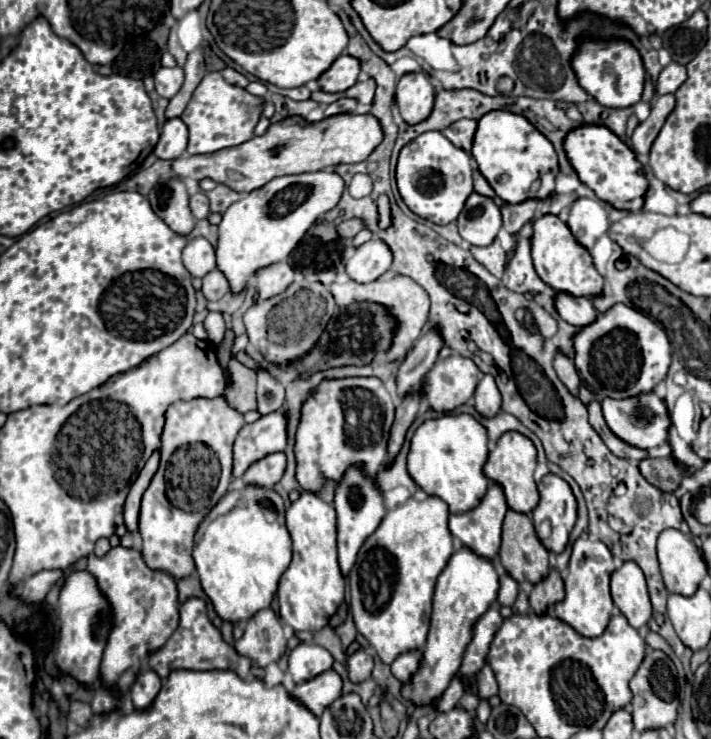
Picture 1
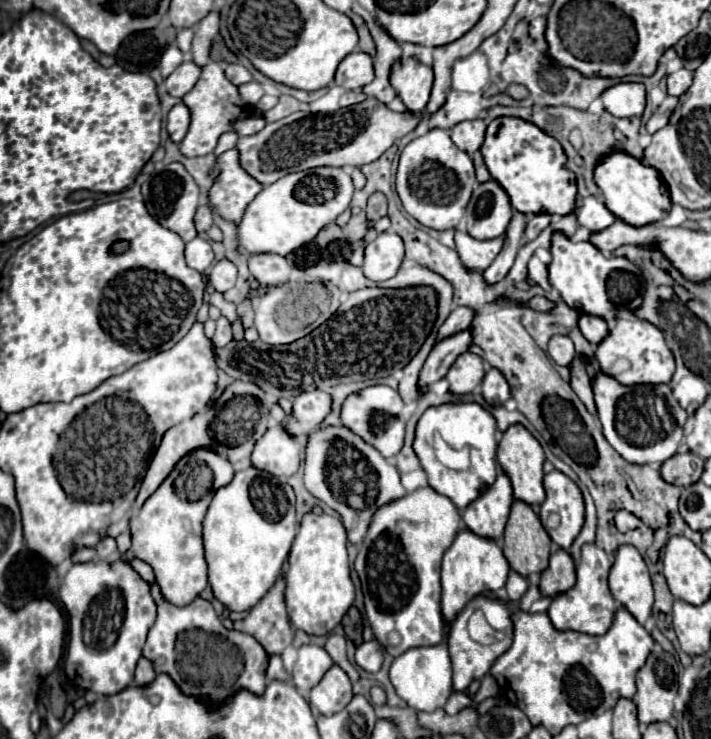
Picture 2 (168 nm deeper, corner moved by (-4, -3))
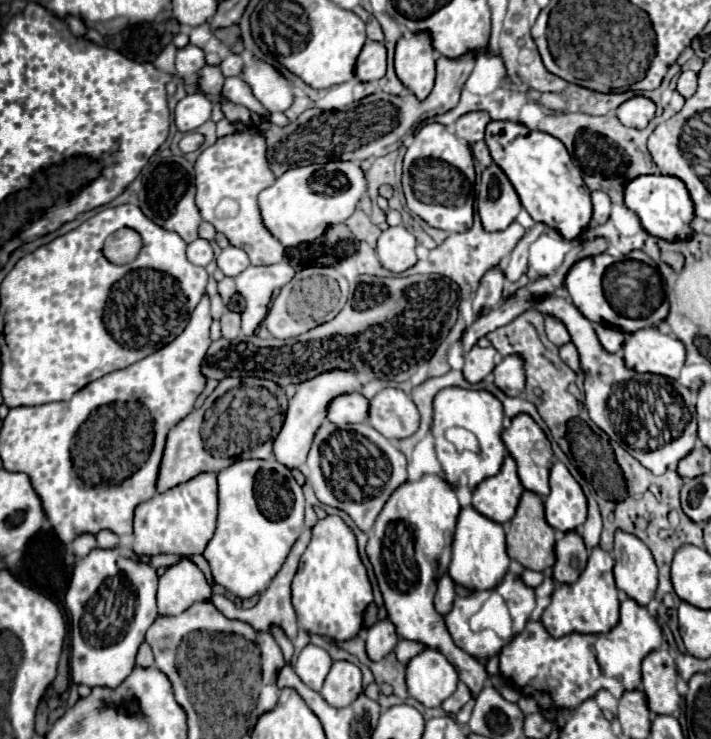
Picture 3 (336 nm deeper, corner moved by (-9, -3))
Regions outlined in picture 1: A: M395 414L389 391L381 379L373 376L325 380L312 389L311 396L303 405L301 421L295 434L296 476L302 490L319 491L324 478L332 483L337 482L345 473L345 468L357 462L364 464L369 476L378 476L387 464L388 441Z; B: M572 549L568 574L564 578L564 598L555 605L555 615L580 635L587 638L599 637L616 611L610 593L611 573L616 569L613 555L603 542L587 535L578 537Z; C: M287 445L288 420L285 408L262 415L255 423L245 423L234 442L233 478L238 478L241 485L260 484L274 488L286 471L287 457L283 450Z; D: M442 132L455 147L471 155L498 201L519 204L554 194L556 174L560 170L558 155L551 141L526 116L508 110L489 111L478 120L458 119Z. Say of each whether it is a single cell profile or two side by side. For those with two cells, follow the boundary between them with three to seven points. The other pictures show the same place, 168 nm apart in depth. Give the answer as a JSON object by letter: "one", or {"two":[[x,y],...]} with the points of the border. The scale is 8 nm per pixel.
{"A":"one","B":"one","C":{"two":[[282,452],[276,450],[258,458],[242,473],[239,479]]},"D":{"two":[[478,120],[470,149],[471,154]]}}

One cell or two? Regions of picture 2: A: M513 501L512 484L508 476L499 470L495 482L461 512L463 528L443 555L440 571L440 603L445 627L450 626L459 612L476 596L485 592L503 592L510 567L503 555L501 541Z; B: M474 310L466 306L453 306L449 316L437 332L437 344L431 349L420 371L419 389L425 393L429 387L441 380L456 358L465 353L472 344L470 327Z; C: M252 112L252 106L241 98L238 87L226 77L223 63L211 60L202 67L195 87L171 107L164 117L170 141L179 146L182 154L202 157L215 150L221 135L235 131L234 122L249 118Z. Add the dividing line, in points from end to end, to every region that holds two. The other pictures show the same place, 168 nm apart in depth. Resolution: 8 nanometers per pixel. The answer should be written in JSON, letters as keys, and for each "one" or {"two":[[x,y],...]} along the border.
{"A":{"two":[[463,528],[465,527],[482,537],[500,542]]},"B":{"two":[[468,329],[450,334],[437,343]]},"C":{"two":[[181,99],[188,109],[190,122],[186,133],[178,145]]}}

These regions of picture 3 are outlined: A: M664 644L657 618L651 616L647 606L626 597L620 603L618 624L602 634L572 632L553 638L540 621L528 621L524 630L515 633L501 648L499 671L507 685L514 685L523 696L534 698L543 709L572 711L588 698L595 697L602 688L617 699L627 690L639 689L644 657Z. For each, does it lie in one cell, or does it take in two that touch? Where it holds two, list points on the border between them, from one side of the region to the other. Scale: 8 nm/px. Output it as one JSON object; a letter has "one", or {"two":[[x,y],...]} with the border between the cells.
{"A":"one"}

